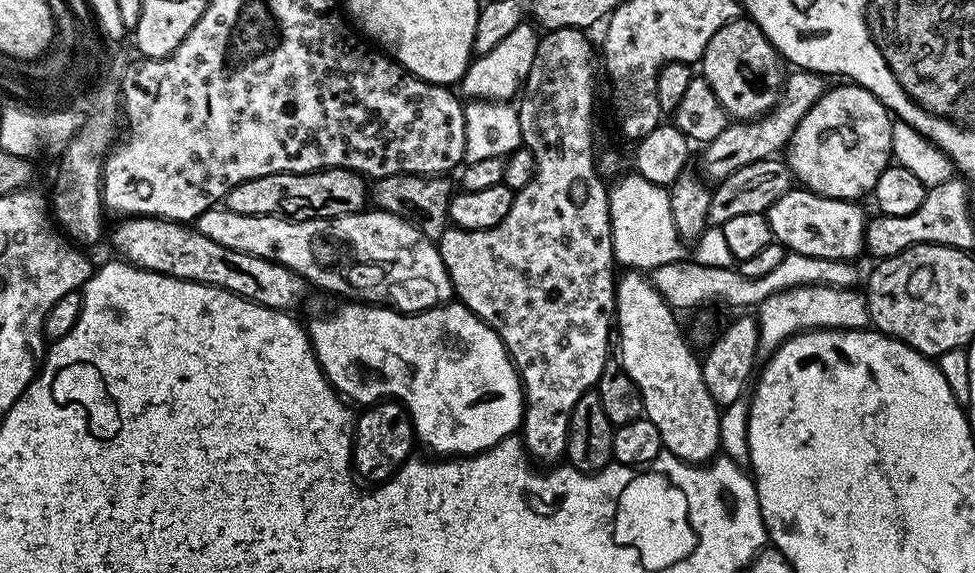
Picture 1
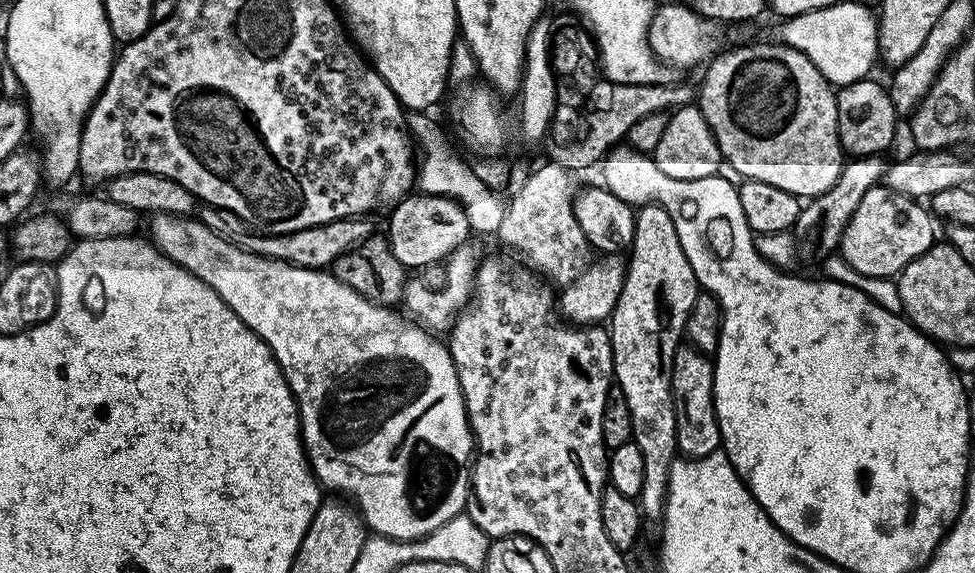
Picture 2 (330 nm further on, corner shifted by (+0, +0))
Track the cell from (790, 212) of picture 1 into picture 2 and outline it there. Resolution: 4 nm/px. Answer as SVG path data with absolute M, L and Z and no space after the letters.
M877 186L858 202L858 210L854 210L854 218L850 218L842 234L838 252L858 274L892 278L932 248L937 239L932 223L933 217L923 203L911 196L898 196L886 186Z

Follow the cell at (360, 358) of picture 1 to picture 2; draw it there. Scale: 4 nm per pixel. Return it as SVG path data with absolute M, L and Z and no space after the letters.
M157 212L151 217L151 243L158 251L163 252L178 266L190 270L206 286L210 286L270 346L292 395L296 398L296 409L300 411L300 436L304 440L304 455L307 456L313 476L316 477L321 489L339 494L347 498L357 509L361 520L375 535L389 536L392 540L421 540L426 534L438 530L442 522L450 522L450 518L461 515L470 504L470 461L474 456L474 437L472 428L468 425L468 411L464 405L464 395L458 382L458 374L454 366L454 358L450 354L447 343L439 335L433 334L420 327L415 322L409 322L399 311L392 308L382 308L372 304L362 294L350 290L331 271L323 268L303 268L297 264L287 264L281 260L271 260L253 252L239 248L214 234L199 218L192 216L171 216L165 212Z

